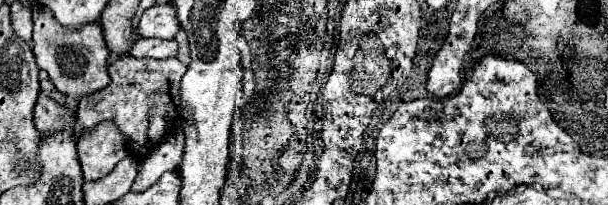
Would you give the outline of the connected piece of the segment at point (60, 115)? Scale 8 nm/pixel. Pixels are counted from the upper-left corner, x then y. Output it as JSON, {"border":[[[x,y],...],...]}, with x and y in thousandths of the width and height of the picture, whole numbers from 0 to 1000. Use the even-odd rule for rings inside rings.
{"border":[[[64,444],[54,580],[58,580],[58,620],[64,620],[67,649],[90,649],[90,639],[107,639],[107,629],[123,639],[120,532],[90,502],[71,444]]]}

